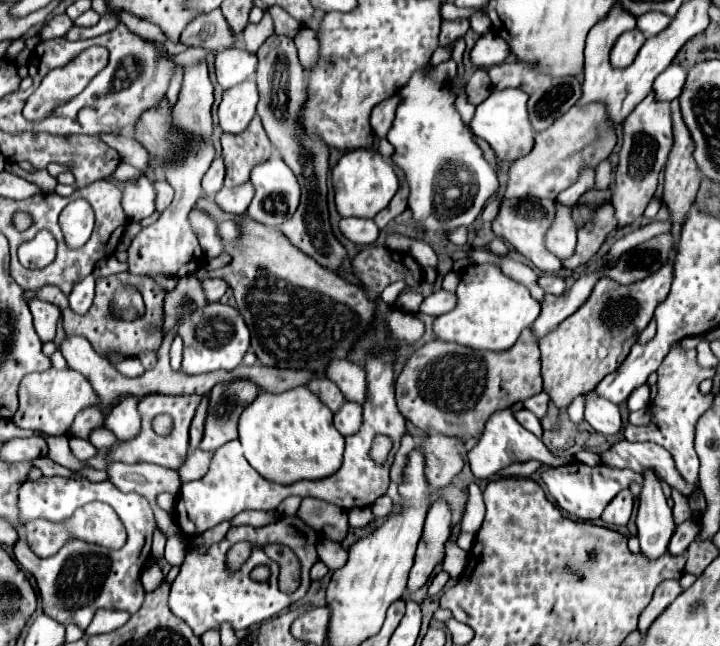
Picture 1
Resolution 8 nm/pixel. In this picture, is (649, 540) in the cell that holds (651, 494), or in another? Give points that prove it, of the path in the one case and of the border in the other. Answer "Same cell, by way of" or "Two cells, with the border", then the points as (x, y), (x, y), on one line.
Same cell, by way of (651, 517)

